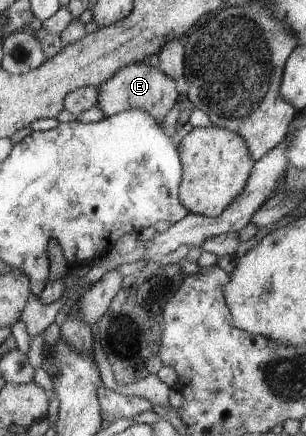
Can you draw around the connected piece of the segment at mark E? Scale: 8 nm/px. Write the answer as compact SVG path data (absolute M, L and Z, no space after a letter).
M147 62L125 66L104 84L98 87L97 108L106 118L128 110L143 110L151 114L158 122L164 120L172 106L179 101L176 80L170 78L165 71L153 68Z

